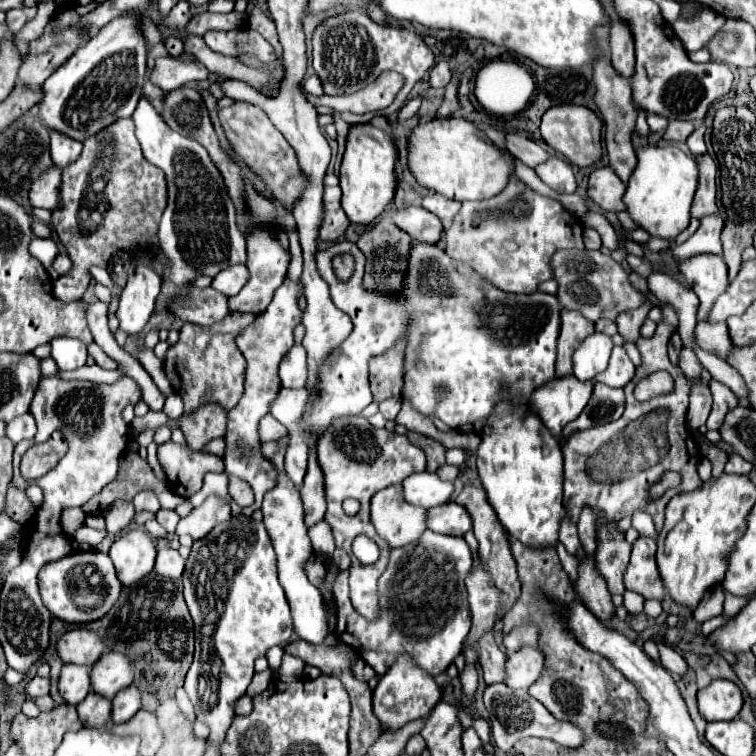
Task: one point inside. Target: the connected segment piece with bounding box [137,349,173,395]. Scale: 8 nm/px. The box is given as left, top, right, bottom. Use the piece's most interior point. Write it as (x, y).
(153, 366)

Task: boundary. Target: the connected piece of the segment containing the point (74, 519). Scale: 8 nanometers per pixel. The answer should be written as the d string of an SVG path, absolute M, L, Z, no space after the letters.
M75 507L75 509L65 509L63 511L63 517L61 517L61 525L63 525L63 531L67 535L73 535L85 521L85 513L83 509Z

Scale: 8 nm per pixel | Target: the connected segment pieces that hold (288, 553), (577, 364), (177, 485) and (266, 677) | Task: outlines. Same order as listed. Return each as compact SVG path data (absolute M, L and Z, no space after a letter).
M283 451L275 453L275 457L271 459L273 465L279 471L279 483L275 489L271 489L265 499L263 499L263 525L271 537L271 543L275 547L277 553L277 567L279 567L279 581L285 589L289 607L291 607L291 615L293 615L293 627L295 633L309 643L323 643L327 631L327 619L325 619L325 611L323 611L323 597L319 593L319 589L315 585L311 585L307 581L307 575L303 571L303 563L313 555L313 547L307 535L307 527L303 523L303 503L299 497L299 491L295 489L295 485L289 481L289 477L285 475L283 469Z
M593 331L579 343L579 347L573 353L573 375L581 381L595 379L597 373L607 369L611 349L613 349L611 337L607 333Z
M173 441L159 445L157 459L165 471L169 487L185 499L201 489L205 473L223 471L221 457L203 451L189 451L175 445Z
M269 669L263 671L263 673L255 673L255 677L253 677L253 681L251 681L249 689L247 689L247 695L249 695L249 697L255 697L255 695L261 693L263 689L267 689L269 681L271 681L271 671L269 671Z

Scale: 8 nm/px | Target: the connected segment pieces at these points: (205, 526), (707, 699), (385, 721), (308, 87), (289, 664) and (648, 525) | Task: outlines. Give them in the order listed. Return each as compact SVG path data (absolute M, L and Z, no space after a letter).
M207 497L203 505L195 507L187 517L183 517L177 525L177 535L191 535L193 539L203 539L215 525L231 519L231 507L221 497Z
M715 679L709 687L697 691L697 707L705 721L735 719L741 705L743 697L739 687L725 679Z
M399 657L373 689L373 713L383 727L397 729L413 719L427 715L439 703L439 699L441 689L433 681L433 677L427 675L423 669L419 669L409 657Z
M317 75L307 77L305 83L303 83L303 89L305 89L307 93L311 93L311 95L323 95L323 85L321 85L321 81L319 81Z
M285 653L277 677L279 677L281 681L287 681L287 683L297 681L297 679L303 675L303 667L305 667L305 663L299 661L299 657L291 657L289 653Z
M637 511L633 515L633 527L643 535L643 537L657 537L657 531L653 527L653 519L645 511Z

